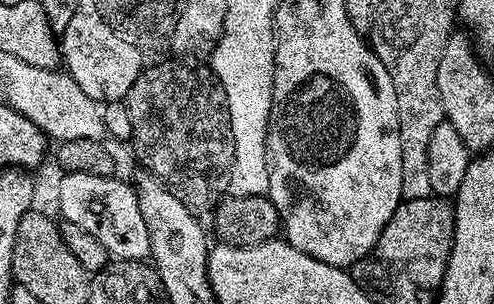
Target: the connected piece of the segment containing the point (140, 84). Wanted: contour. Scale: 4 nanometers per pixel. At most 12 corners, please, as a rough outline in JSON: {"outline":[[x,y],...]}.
{"outline":[[208,66],[146,67],[131,148],[193,215],[226,198],[227,93]]}

